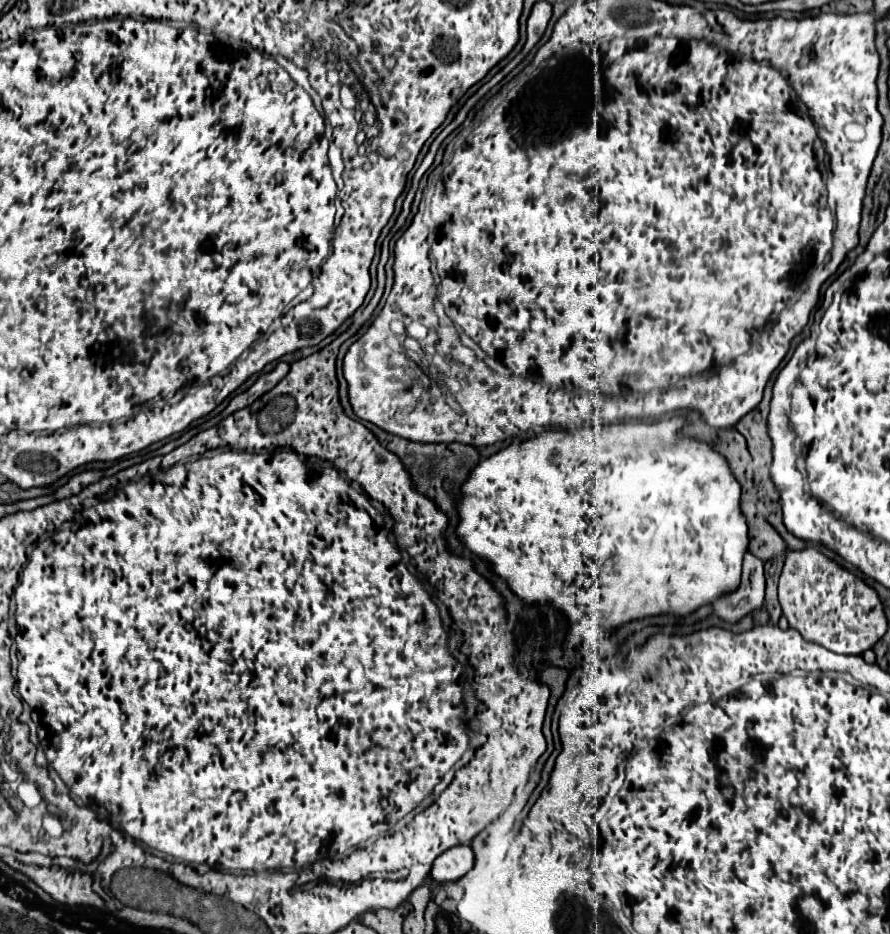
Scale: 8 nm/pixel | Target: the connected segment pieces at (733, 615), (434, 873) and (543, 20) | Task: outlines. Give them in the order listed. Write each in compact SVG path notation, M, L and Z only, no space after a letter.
M747 552L743 560L743 578L741 578L739 588L733 594L717 600L713 604L713 612L721 620L729 624L737 624L747 614L761 610L763 598L765 598L763 562L757 560L751 552Z
M455 846L455 848L443 852L435 860L429 876L433 882L439 882L439 884L455 882L473 868L473 860L475 860L475 856L469 846Z
M539 2L539 4L535 4L535 8L533 8L533 12L531 12L531 16L529 16L529 20L527 20L527 44L525 44L525 48L523 48L523 52L527 54L539 40L541 40L541 36L545 34L545 30L547 30L547 24L549 24L549 20L551 20L551 4L547 4L547 2Z

